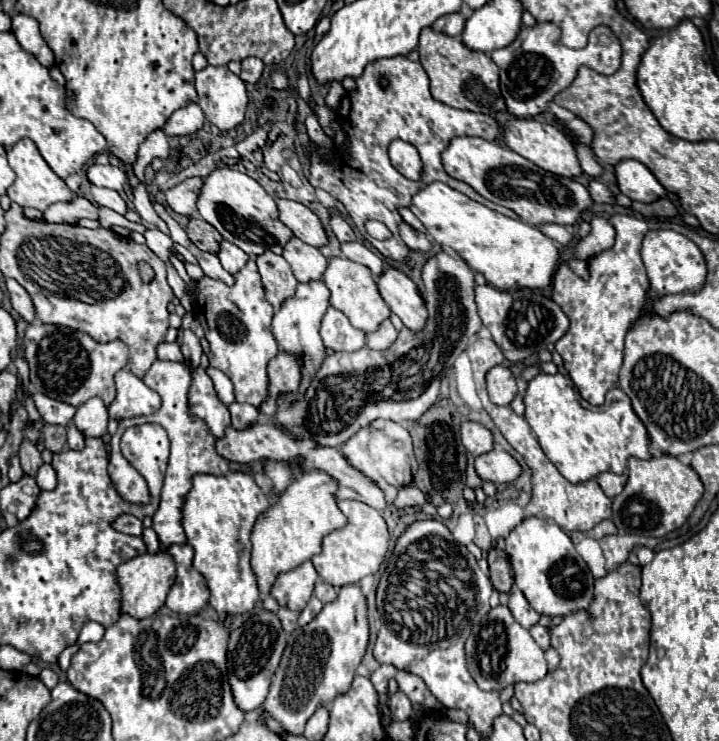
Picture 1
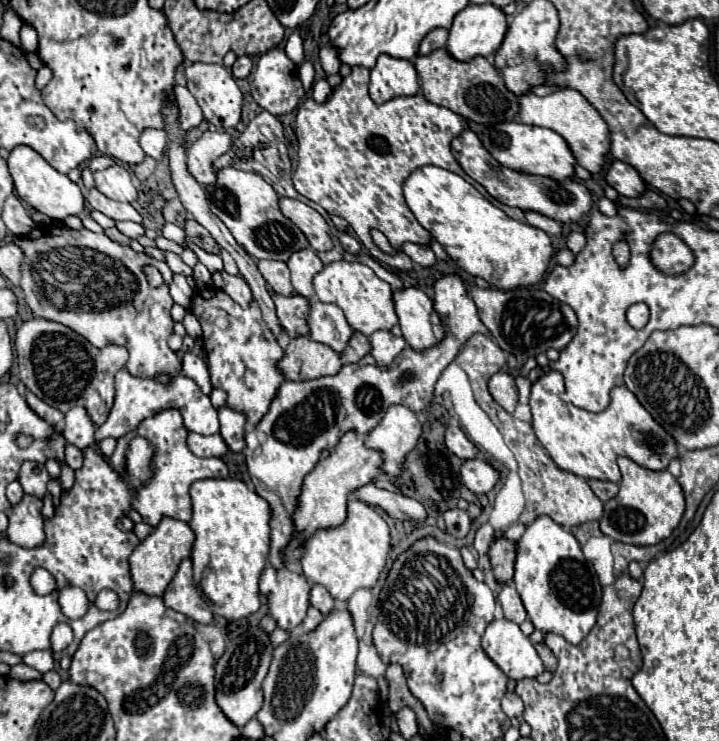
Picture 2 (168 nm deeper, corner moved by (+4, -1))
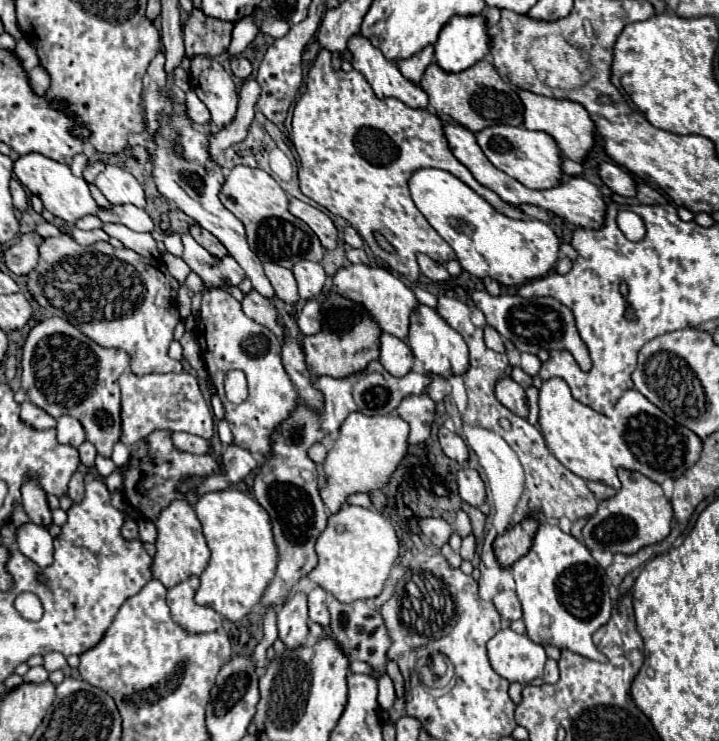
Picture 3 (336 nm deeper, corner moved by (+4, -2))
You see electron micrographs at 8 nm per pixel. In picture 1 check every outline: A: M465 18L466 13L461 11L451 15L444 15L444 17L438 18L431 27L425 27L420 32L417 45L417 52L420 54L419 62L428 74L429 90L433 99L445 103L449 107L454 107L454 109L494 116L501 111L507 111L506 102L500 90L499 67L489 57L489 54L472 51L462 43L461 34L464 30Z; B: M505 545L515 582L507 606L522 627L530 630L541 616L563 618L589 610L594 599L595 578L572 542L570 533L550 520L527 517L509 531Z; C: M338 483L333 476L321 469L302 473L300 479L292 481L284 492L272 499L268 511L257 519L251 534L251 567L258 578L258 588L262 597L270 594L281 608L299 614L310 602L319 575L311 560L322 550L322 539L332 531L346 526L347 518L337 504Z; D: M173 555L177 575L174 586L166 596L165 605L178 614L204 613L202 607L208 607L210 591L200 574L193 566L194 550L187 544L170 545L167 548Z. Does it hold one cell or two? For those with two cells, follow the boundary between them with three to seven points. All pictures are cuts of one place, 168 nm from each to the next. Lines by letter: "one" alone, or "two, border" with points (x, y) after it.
A: two, border (430, 28), (445, 34), (460, 38)
B: two, border (514, 587), (516, 586), (519, 589), (527, 602), (541, 615)
C: two, border (310, 561), (306, 560), (290, 570), (280, 572), (273, 580), (269, 593)
D: one

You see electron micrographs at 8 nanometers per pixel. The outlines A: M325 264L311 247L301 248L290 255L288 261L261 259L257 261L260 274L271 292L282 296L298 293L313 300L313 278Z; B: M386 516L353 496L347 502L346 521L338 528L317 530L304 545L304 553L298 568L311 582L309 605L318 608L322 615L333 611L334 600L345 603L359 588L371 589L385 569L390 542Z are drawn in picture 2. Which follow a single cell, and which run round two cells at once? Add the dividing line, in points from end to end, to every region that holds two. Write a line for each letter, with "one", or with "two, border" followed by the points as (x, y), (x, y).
A: two, border (286, 262), (290, 283), (295, 292)
B: two, border (312, 585), (321, 585), (334, 598)

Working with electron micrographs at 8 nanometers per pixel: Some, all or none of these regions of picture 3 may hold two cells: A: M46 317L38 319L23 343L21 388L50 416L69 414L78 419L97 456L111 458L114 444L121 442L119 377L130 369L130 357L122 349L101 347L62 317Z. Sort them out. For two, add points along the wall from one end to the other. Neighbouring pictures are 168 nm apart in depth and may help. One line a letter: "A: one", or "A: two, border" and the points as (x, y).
A: one

